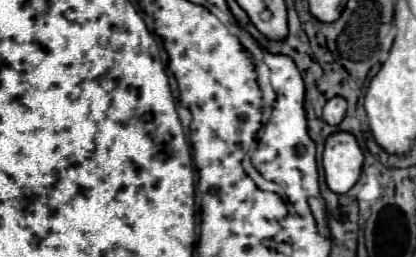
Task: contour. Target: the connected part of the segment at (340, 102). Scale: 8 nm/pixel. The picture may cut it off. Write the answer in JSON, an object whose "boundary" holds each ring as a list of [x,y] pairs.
{"boundary":[[[332,97],[332,99],[324,105],[324,115],[322,115],[322,119],[324,119],[328,125],[332,125],[332,127],[340,125],[340,121],[344,119],[344,115],[346,115],[346,99],[342,99],[342,97]]]}

